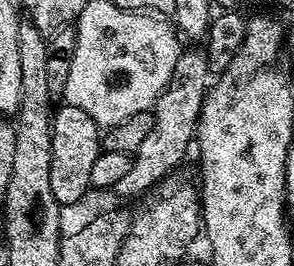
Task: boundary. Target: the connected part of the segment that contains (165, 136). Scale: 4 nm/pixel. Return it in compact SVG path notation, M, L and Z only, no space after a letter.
M204 49L182 51L176 60L171 80L152 108L151 133L143 140L133 155L130 171L114 186L115 194L118 193L121 196L141 194L159 183L180 164L189 146L192 147L198 116L201 114L202 102L208 93L210 82L211 71Z

